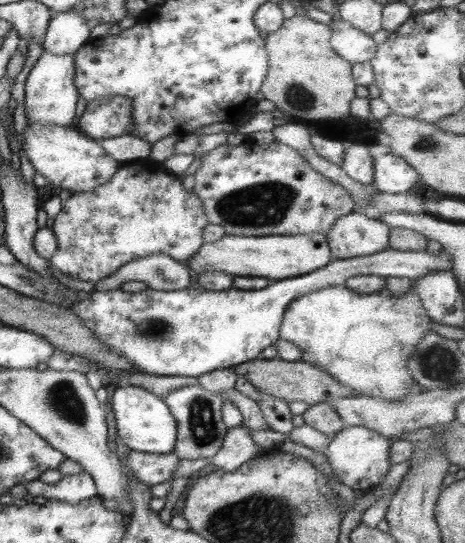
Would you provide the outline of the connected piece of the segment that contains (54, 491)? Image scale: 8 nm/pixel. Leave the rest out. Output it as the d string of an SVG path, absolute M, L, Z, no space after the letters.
M84 471L78 475L62 476L53 485L44 484L38 478L24 484L27 493L32 496L44 497L46 500L57 499L64 503L76 504L92 496L97 496L93 479Z

